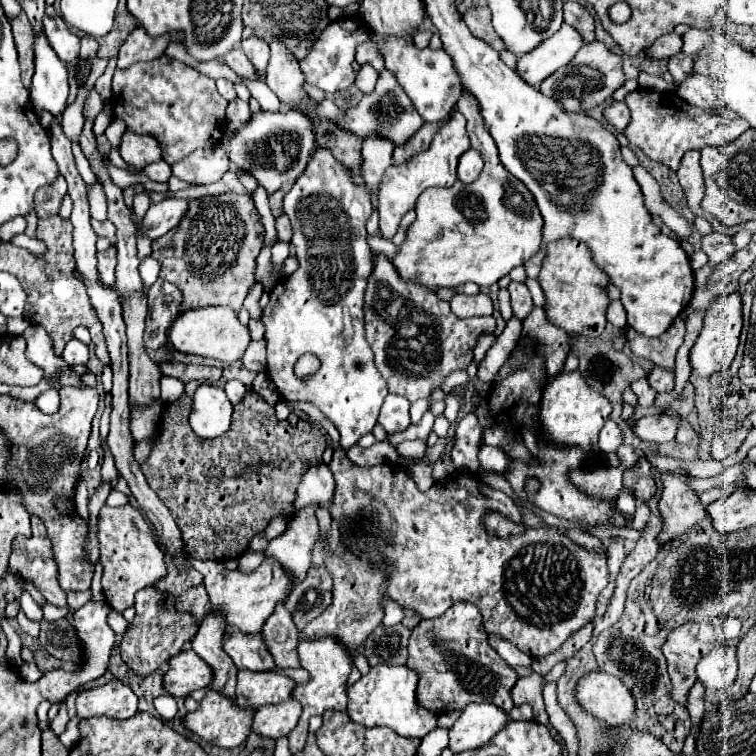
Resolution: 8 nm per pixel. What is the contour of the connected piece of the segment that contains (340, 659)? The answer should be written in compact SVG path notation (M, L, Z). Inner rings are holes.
M302 639L298 645L298 655L300 655L300 663L306 671L310 671L312 679L306 685L296 685L294 689L294 699L298 699L302 703L302 715L298 725L290 731L288 741L290 741L290 751L298 753L308 737L308 719L312 715L322 715L326 709L336 709L336 711L344 711L348 705L348 695L346 695L346 681L348 675L352 671L352 663L354 657L346 655L346 647L342 647L342 643L338 643L338 639Z

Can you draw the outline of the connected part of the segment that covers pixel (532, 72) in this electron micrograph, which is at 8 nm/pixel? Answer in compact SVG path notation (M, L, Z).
M562 23L546 43L540 43L534 51L518 59L518 75L530 85L540 85L556 69L570 63L582 45L586 45L586 41L578 35L578 29Z

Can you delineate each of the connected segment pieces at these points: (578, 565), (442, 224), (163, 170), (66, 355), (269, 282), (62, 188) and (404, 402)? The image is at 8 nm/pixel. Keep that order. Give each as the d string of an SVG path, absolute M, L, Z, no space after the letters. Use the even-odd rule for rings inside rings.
M344 449L334 451L330 469L336 479L330 513L332 519L338 521L340 531L346 527L348 519L356 519L362 511L366 511L366 517L370 511L370 517L380 523L382 531L388 531L388 543L384 543L382 553L394 563L394 569L388 575L386 595L402 607L420 613L424 619L432 619L440 617L458 601L470 601L480 609L488 635L500 635L530 657L554 653L574 631L594 619L596 599L608 583L606 555L592 555L554 529L526 529L524 535L508 539L490 537L484 531L480 517L490 503L512 503L512 499L506 493L488 487L478 477L448 475L448 479L436 481L428 491L420 491L400 465L380 463L360 467L346 457Z
M462 93L460 101L456 103L456 111L460 111L468 121L468 135L470 135L472 149L482 153L485 162L482 175L478 181L466 183L466 185L462 181L456 181L450 189L438 189L438 187L426 189L416 203L416 221L410 225L406 241L400 245L400 253L392 261L402 279L418 281L432 291L440 287L456 287L466 281L476 283L480 289L490 287L498 279L506 277L520 263L524 265L530 257L534 257L542 249L544 219L538 211L538 205L534 203L534 197L530 195L528 187L522 181L514 179L514 175L510 175L502 167L498 159L496 143L484 125L478 103L474 101L474 97Z
M160 159L160 161L156 161L156 163L146 165L146 167L144 167L144 173L146 173L152 181L166 183L166 181L172 177L172 167L170 167L164 159Z
M70 339L66 343L64 353L62 353L62 359L66 359L68 365L86 365L88 363L88 357L90 357L88 345L84 345L78 339Z
M278 239L274 243L264 244L257 257L256 281L265 286L263 289L266 292L270 292L274 288L268 286L274 286L276 284L276 278L272 275L271 249L277 242Z
M58 175L58 179L54 183L40 187L34 195L38 219L46 219L46 217L58 213L64 195L66 195L66 179L62 179L62 175Z
M388 394L380 410L378 423L388 435L402 433L411 425L410 402L402 396Z

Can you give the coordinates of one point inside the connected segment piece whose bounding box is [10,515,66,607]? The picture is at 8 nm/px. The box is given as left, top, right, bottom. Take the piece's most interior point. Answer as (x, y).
(31, 557)

